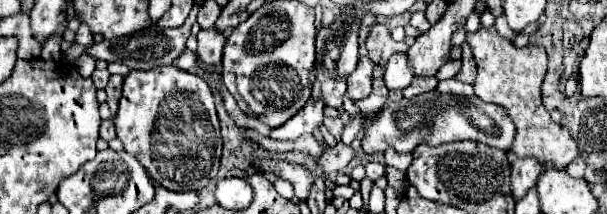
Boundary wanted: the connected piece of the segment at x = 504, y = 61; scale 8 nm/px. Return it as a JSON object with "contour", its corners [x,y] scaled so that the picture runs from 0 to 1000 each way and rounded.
{"contour":[[[791,126],[787,154],[771,164],[771,210],[787,294],[787,360],[781,379],[784,444],[801,481],[824,491],[850,584],[840,715],[850,734],[880,734],[886,762],[903,762],[913,790],[932,790],[932,771],[952,734],[952,678],[936,603],[906,556],[893,491],[890,407],[903,304],[896,220],[847,220],[837,182],[827,182],[814,126]]]}

